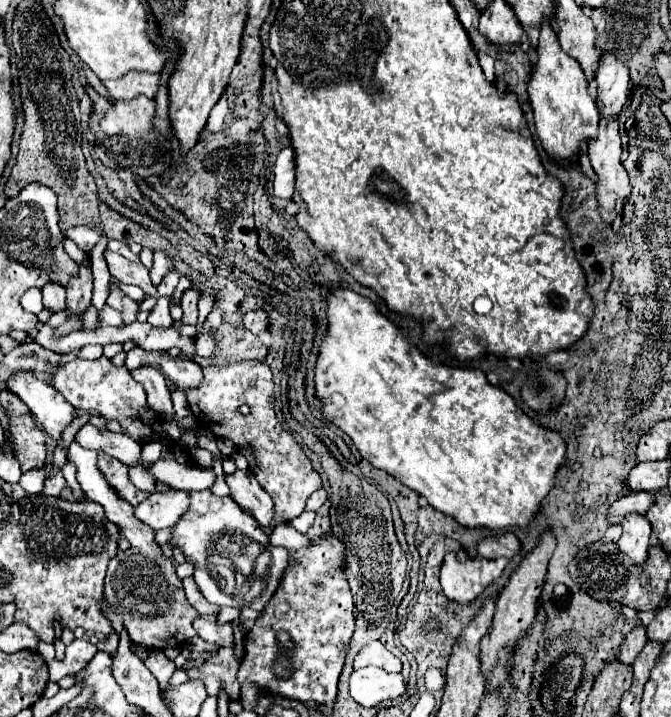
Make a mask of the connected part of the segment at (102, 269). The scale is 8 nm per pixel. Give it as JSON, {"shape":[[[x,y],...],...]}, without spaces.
{"shape":[[[102,231],[102,239],[96,247],[92,249],[90,257],[92,257],[92,277],[94,277],[94,295],[92,295],[92,307],[100,309],[106,299],[108,299],[108,281],[110,281],[110,273],[108,273],[108,265],[104,261],[104,251],[107,248],[108,241],[106,234]]]}

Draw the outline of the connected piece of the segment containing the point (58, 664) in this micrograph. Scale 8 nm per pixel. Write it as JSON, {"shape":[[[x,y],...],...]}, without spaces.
{"shape":[[[74,639],[72,643],[66,645],[66,655],[62,661],[54,659],[48,663],[50,669],[50,681],[58,681],[62,677],[68,675],[76,675],[78,671],[82,671],[88,661],[96,655],[96,645],[86,641],[86,639]]]}

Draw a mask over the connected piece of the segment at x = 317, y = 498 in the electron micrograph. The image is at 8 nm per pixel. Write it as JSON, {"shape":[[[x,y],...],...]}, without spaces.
{"shape":[[[318,489],[318,491],[308,499],[306,511],[316,511],[316,509],[320,509],[320,507],[324,505],[324,501],[326,501],[326,491],[324,491],[324,489]]]}

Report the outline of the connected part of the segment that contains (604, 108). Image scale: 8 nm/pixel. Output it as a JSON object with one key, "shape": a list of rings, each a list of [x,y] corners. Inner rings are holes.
{"shape":[[[612,55],[600,59],[596,73],[596,105],[604,117],[616,117],[630,97],[630,73],[624,63]]]}

